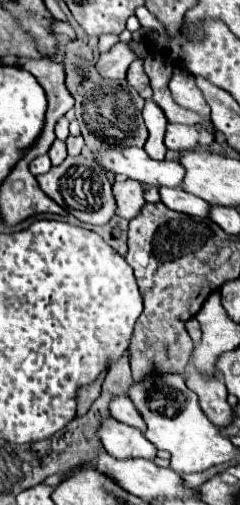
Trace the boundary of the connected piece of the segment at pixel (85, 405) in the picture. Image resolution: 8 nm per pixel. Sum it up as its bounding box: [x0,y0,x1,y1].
[78,376,104,416]

